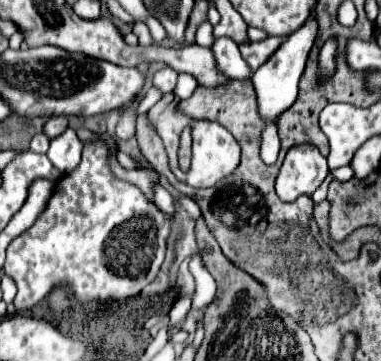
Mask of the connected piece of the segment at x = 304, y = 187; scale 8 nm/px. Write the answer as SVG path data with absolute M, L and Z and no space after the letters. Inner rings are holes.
M297 145L289 149L275 181L281 201L295 201L299 195L311 195L327 177L327 159L315 145Z

